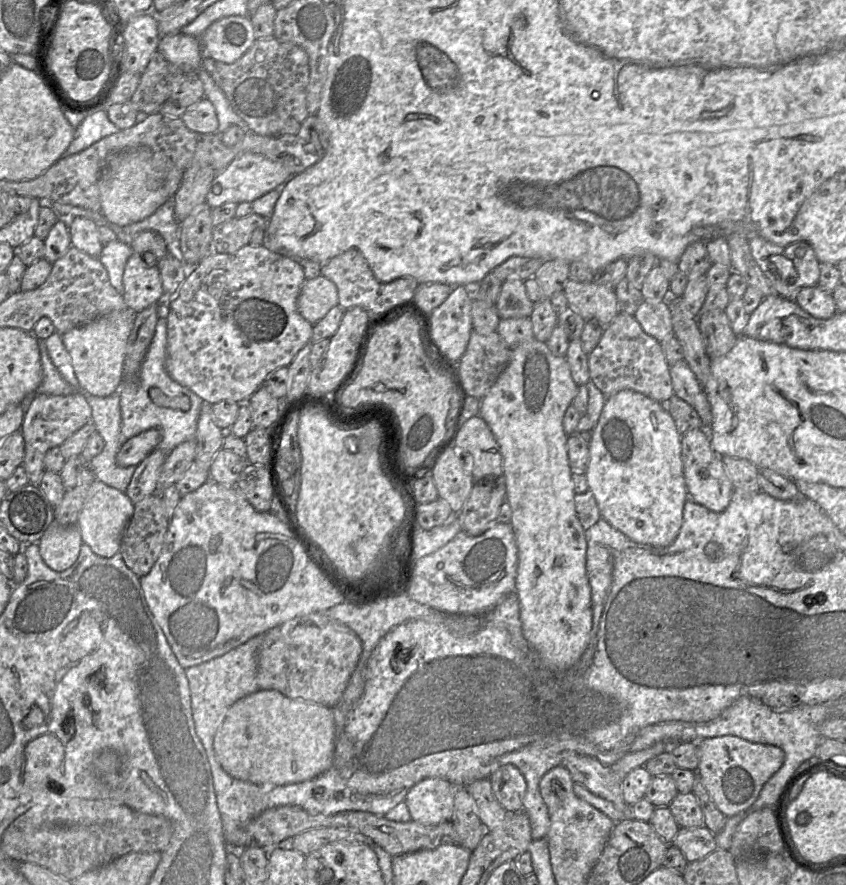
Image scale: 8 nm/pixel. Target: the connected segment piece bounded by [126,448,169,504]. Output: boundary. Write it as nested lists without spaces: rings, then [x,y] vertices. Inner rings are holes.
[[[155,448],[136,466],[126,490],[132,503],[136,504],[157,492],[158,478],[168,453]]]

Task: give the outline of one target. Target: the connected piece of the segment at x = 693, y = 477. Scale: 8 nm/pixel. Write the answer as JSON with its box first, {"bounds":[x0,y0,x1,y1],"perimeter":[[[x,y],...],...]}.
{"bounds":[681,429,734,511],"perimeter":[[[692,429],[682,434],[681,458],[688,497],[710,511],[724,511],[731,501],[734,487],[721,457],[712,448],[709,436],[700,429]]]}

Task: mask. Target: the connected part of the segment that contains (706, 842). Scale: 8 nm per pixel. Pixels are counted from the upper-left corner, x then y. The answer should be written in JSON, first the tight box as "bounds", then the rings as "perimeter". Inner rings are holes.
{"bounds":[669,825,717,862],"perimeter":[[[704,825],[680,828],[669,845],[679,848],[688,862],[703,859],[717,849],[715,834]]]}

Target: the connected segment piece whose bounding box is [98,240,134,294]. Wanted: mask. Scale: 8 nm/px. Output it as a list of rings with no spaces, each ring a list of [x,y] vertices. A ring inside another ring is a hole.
[[[118,240],[103,246],[99,261],[107,270],[111,285],[123,294],[123,273],[129,257],[134,253],[131,245]]]

